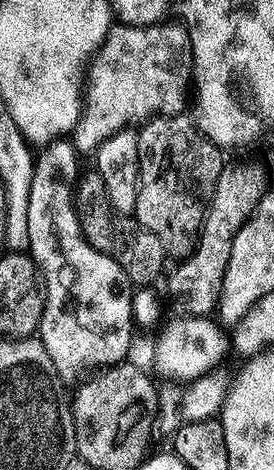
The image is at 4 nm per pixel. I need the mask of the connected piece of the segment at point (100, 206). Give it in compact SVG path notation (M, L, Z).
M88 170L79 177L76 194L76 212L80 215L80 225L84 236L102 254L114 258L118 266L128 275L133 285L148 284L156 280L165 271L166 253L162 242L150 230L146 230L131 215L116 212L106 192L106 182L102 182L102 174Z

